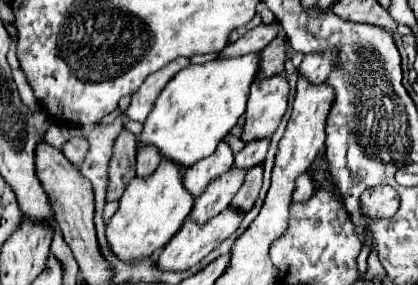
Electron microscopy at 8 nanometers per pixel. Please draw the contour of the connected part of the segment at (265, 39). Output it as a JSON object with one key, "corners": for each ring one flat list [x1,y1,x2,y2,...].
{"corners":[[273,21,271,25,257,25,253,29,249,29,241,39,237,39,235,43,229,43,219,57,239,57,245,53,259,53,265,49,267,43,271,43,271,39,279,33,277,29,277,21]]}

